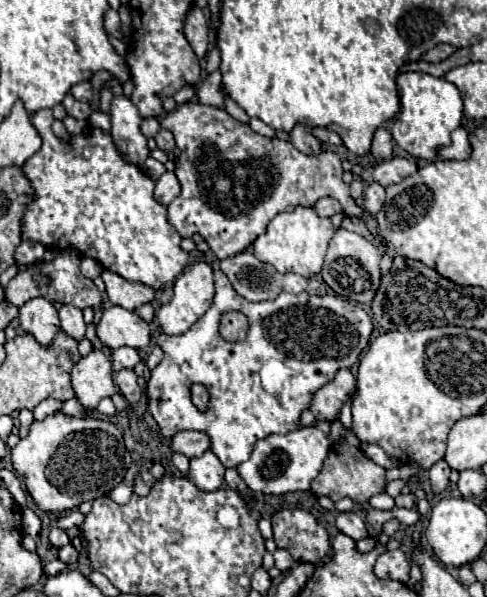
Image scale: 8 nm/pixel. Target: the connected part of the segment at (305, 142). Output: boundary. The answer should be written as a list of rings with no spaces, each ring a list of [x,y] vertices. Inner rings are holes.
[[[296,124],[290,132],[290,142],[304,154],[316,154],[322,150],[320,140],[302,124]]]

